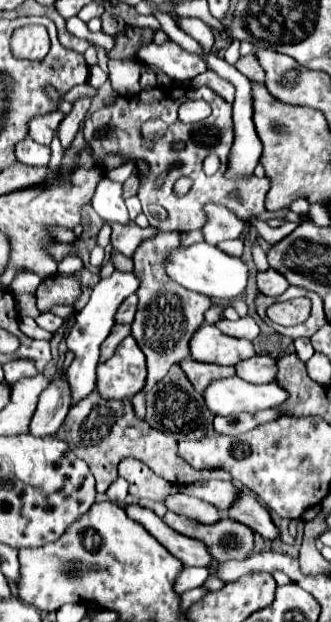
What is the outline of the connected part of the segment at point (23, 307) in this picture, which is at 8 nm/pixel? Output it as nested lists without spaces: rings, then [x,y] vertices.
[[[20,295],[16,298],[19,315],[29,315],[37,317],[41,311],[37,308],[36,298],[34,295]]]

